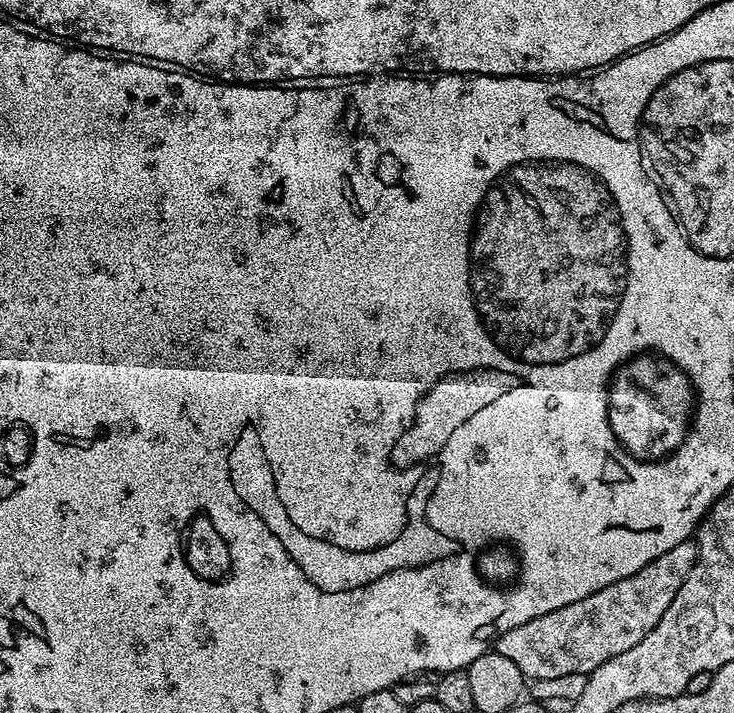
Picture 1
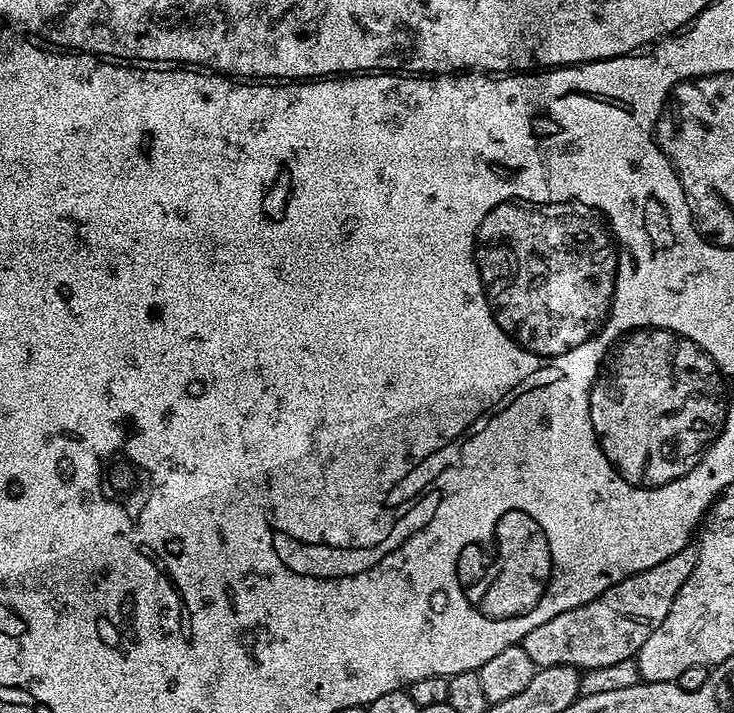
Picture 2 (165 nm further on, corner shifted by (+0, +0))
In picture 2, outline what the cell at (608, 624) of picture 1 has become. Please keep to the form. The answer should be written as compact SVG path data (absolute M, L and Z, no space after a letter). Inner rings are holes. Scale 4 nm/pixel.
M683 548L678 554L670 554L666 562L658 562L658 566L650 566L650 570L642 570L610 586L610 590L598 598L574 610L566 610L550 618L550 622L542 622L542 626L534 626L522 641L526 654L530 654L530 662L534 662L537 669L570 666L587 670L633 659L642 642L646 642L646 638L662 626L662 618L670 614L670 606L680 593L682 582L690 578L697 562L697 549Z

